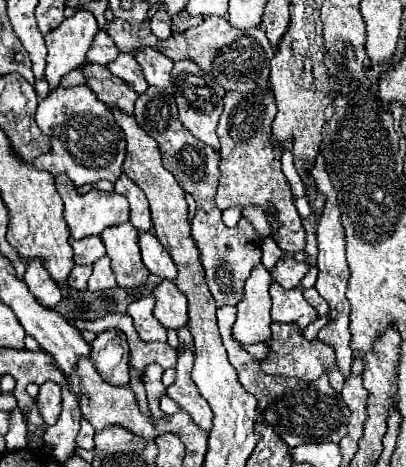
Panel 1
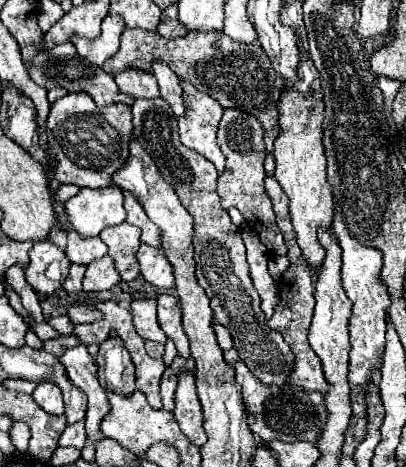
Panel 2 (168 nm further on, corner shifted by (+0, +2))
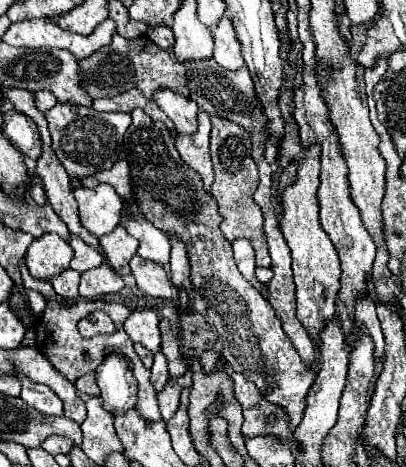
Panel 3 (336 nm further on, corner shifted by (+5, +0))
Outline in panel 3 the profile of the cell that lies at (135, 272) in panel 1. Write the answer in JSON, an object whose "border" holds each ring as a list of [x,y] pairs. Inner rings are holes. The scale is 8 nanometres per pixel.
{"border":[[[118,225],[110,235],[100,237],[100,247],[106,257],[106,263],[118,275],[130,273],[130,259],[138,249],[138,241],[132,235],[128,235],[122,225]]]}

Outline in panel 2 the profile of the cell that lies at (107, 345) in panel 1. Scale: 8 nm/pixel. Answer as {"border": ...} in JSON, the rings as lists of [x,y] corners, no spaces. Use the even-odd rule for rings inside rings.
{"border":[[[111,337],[101,343],[97,371],[103,389],[119,395],[131,395],[135,391],[135,365],[119,337]]]}

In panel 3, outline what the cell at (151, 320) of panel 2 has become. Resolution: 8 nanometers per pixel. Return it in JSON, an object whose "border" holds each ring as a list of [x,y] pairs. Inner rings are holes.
{"border":[[[142,307],[134,309],[130,317],[124,321],[124,331],[134,343],[142,343],[152,353],[160,351],[160,331],[158,331],[158,315],[154,309]]]}

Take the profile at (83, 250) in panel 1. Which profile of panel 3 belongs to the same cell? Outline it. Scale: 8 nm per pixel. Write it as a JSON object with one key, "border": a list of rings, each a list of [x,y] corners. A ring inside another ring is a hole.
{"border":[[[70,237],[70,247],[74,249],[74,257],[70,261],[70,267],[76,269],[78,273],[84,273],[92,267],[98,267],[104,261],[104,257],[96,249],[86,245],[80,237]]]}

